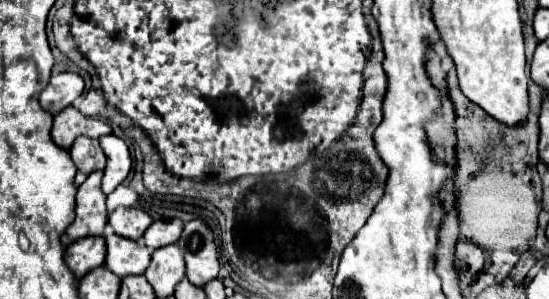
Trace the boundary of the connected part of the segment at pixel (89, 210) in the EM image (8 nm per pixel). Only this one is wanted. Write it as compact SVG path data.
M94 171L80 187L76 195L76 219L62 235L62 243L70 245L76 239L88 235L102 235L108 223L106 195L100 189L102 171Z

